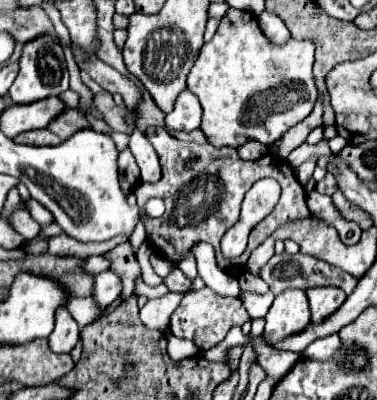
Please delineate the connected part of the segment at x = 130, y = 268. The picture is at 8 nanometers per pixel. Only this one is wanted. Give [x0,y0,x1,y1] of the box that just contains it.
[103,242,141,300]

